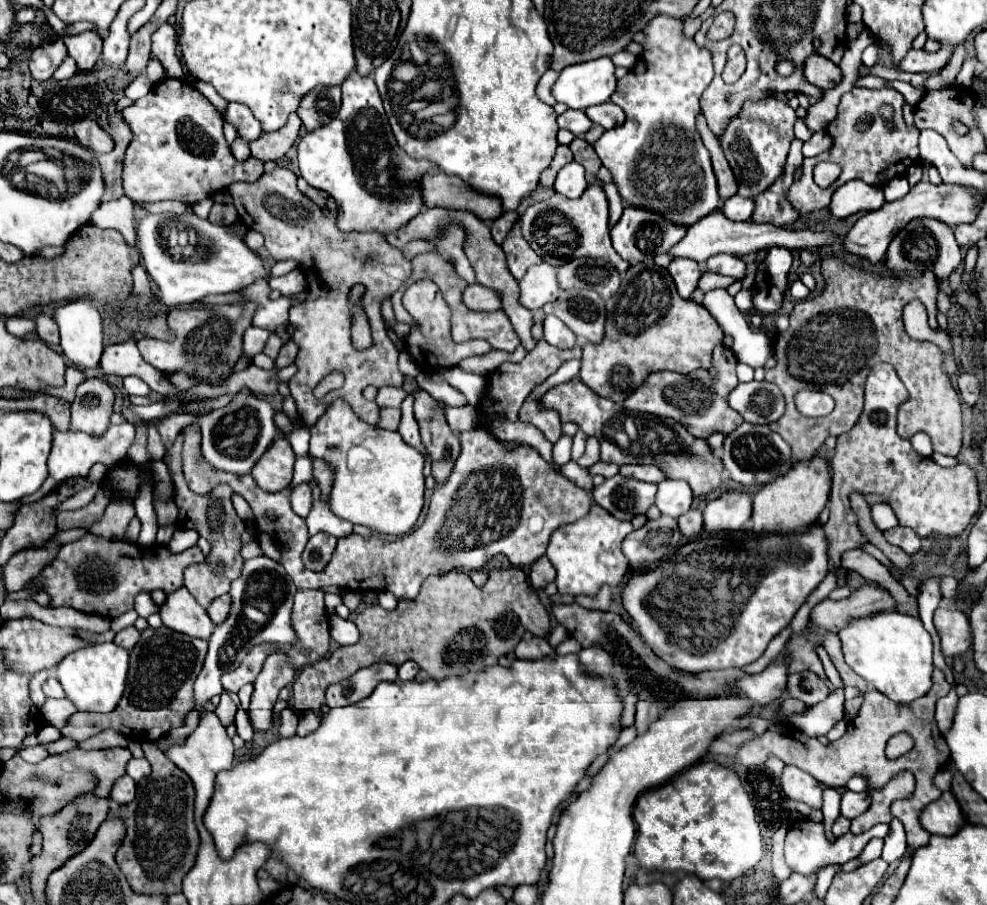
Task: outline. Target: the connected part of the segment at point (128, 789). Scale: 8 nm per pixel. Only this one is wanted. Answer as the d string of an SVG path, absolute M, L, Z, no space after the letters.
M129 775L119 777L111 789L111 799L117 803L131 803L135 799L135 781Z

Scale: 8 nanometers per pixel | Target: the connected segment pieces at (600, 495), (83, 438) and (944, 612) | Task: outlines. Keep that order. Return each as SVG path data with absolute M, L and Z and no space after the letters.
M615 475L595 487L595 501L619 521L631 521L633 517L647 513L647 509L655 503L655 493L655 483Z
M121 423L121 425L111 425L103 435L87 435L87 433L53 433L53 449L49 455L49 475L57 483L65 483L67 479L79 479L89 473L89 469L95 463L103 463L107 467L117 465L127 457L127 451L135 439L135 427L133 423Z
M939 607L933 615L933 623L941 637L941 649L945 657L959 657L969 649L971 631L969 631L969 619L965 613L957 609Z

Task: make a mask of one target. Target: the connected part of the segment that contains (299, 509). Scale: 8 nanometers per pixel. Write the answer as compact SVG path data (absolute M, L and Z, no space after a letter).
M301 483L301 485L295 485L291 491L289 491L289 499L291 499L291 505L293 505L293 511L299 515L299 517L307 517L309 515L309 509L311 509L311 503L313 503L313 495L311 495L311 487L307 483Z

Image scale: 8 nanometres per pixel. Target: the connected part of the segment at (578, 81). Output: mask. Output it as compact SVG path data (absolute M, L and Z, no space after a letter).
M609 57L593 59L587 63L567 65L555 81L551 93L559 103L571 109L587 109L609 101L615 91L615 65Z

